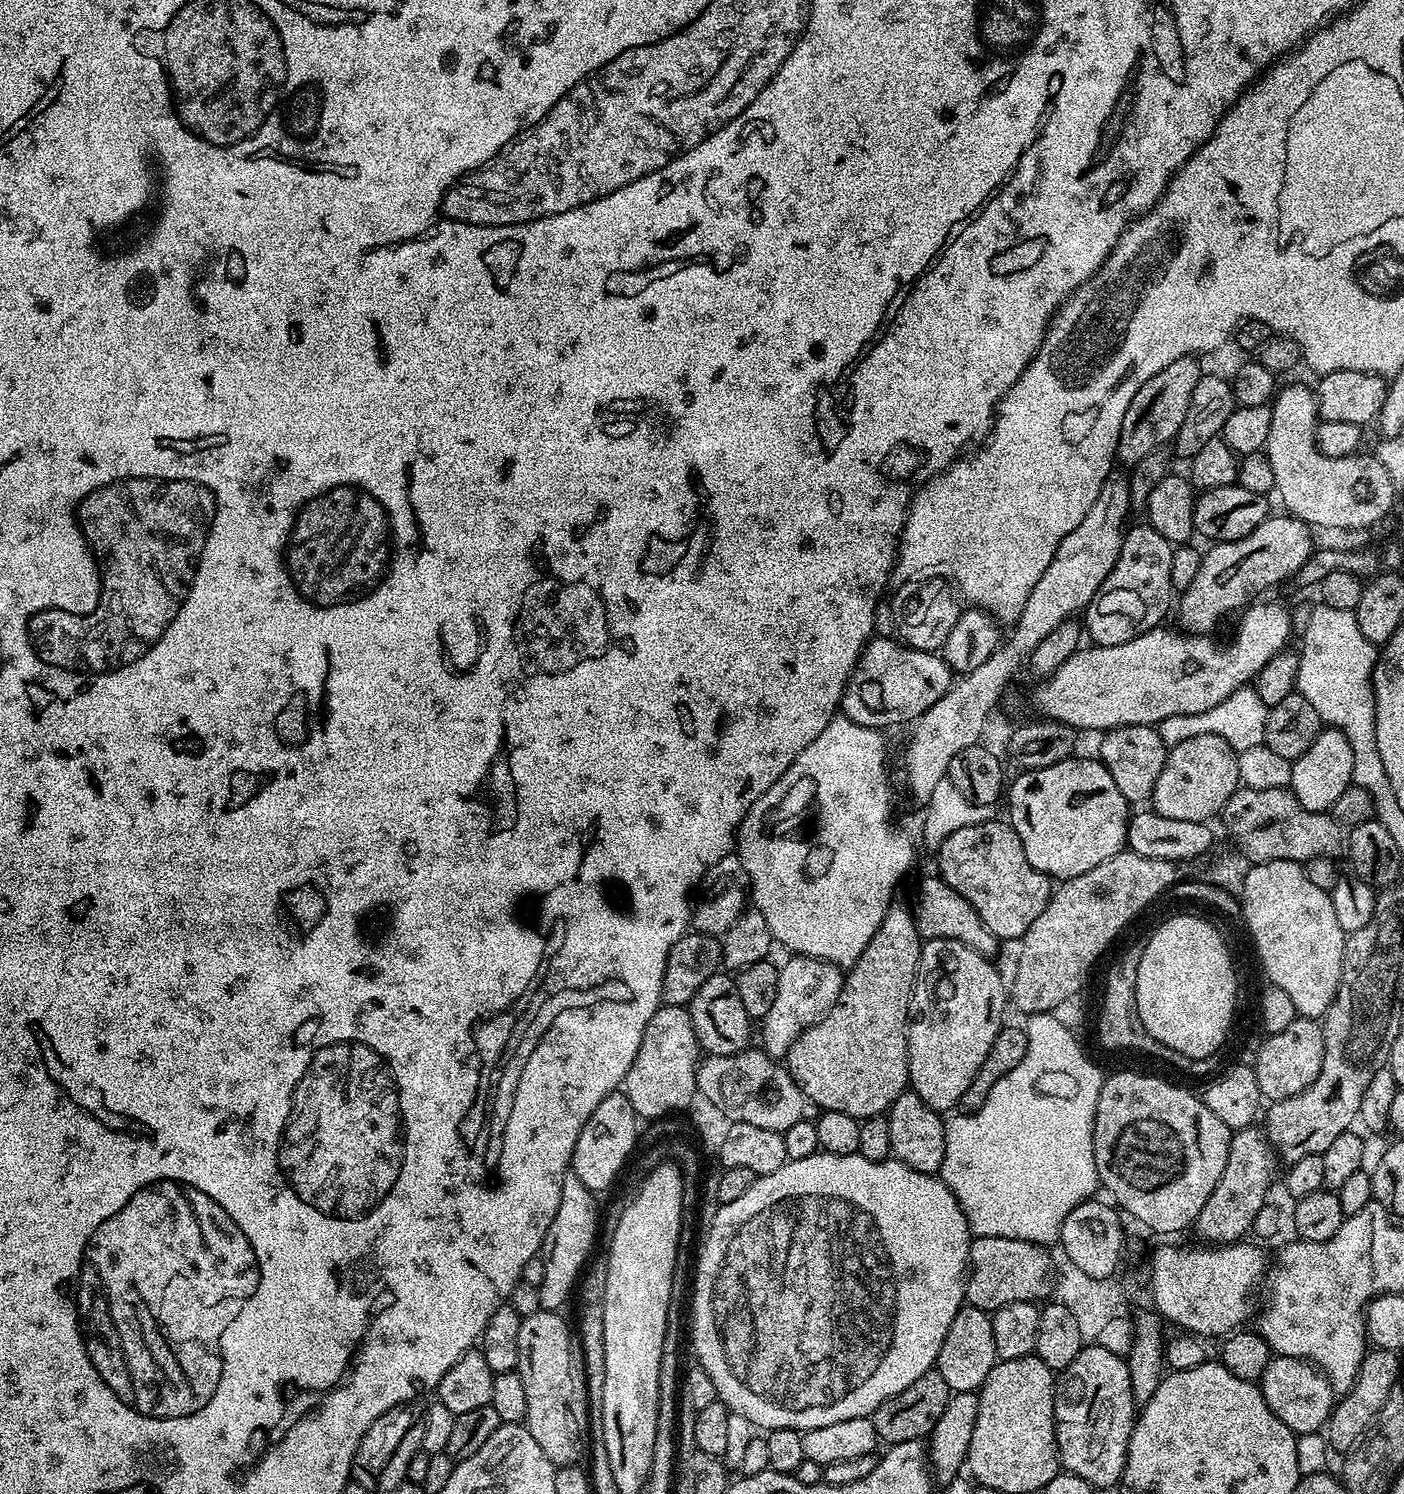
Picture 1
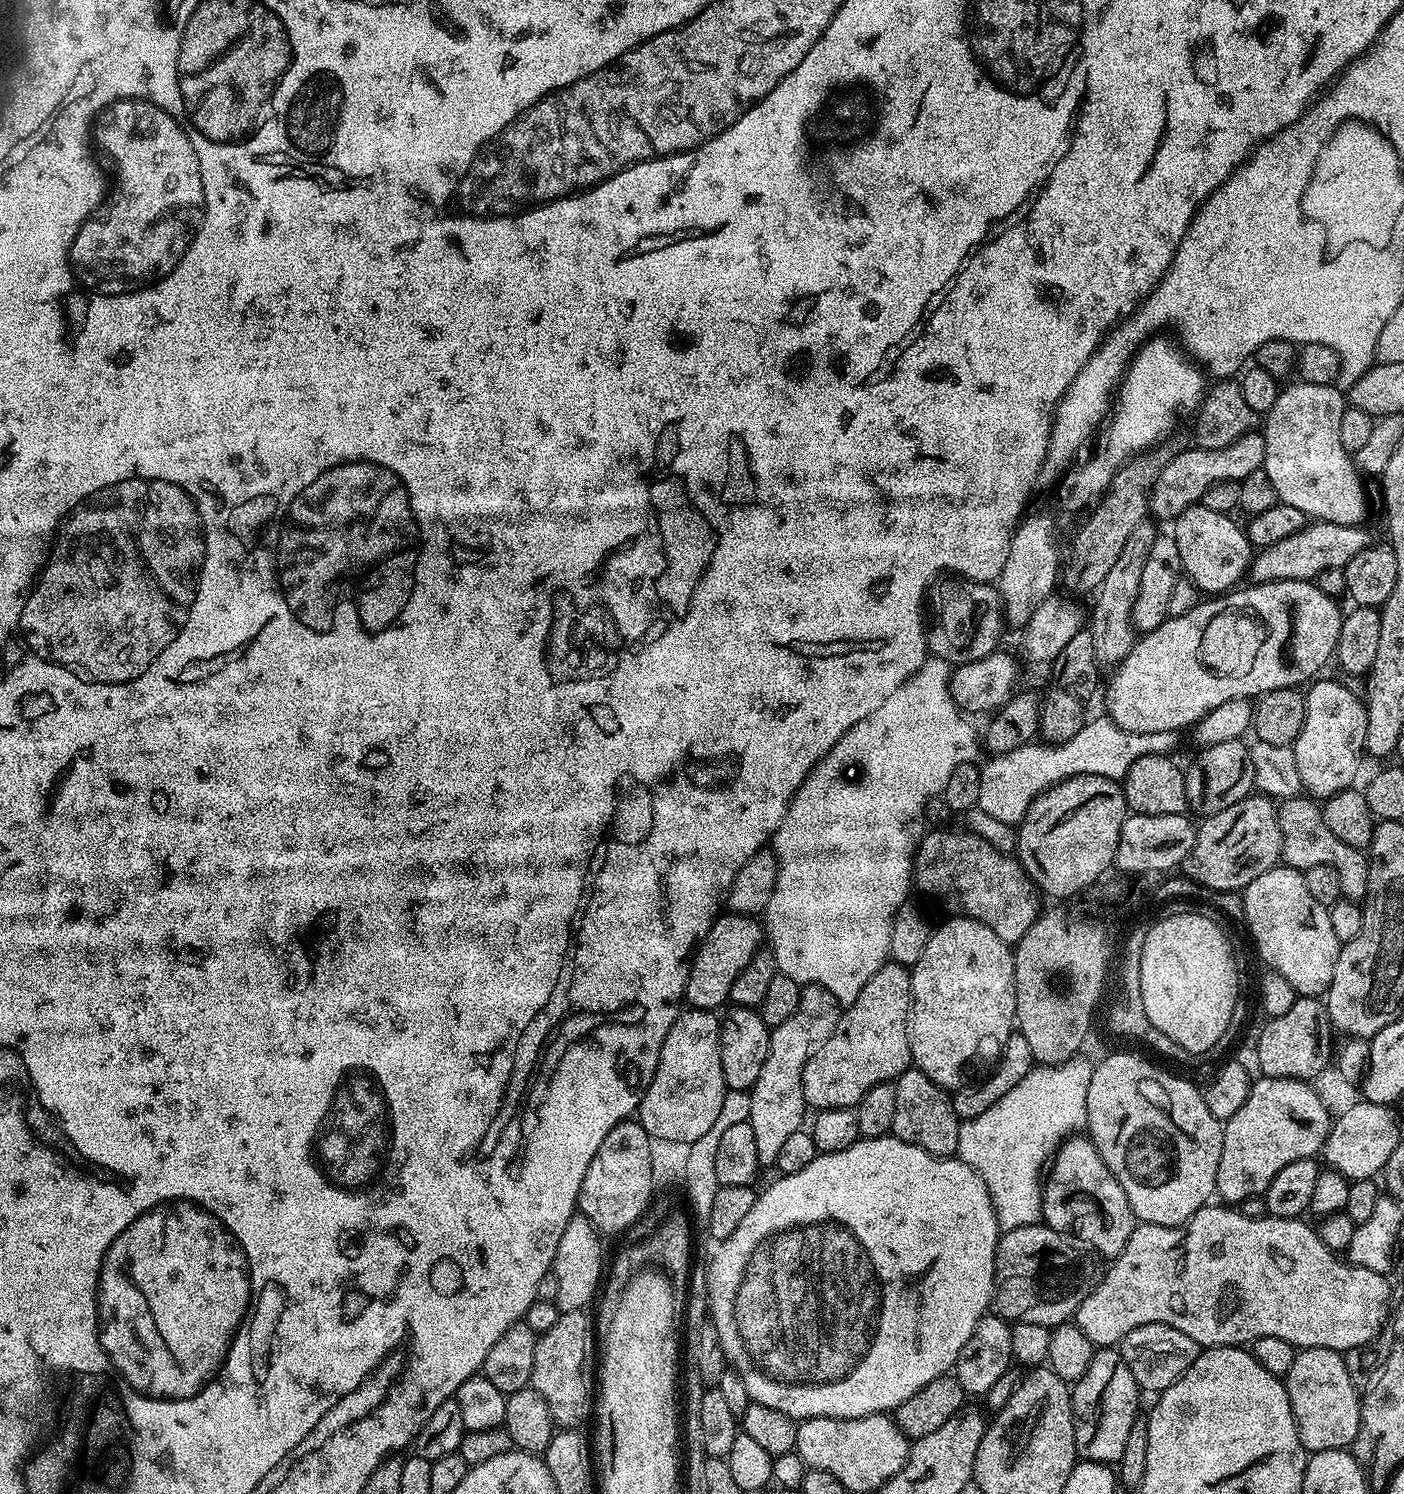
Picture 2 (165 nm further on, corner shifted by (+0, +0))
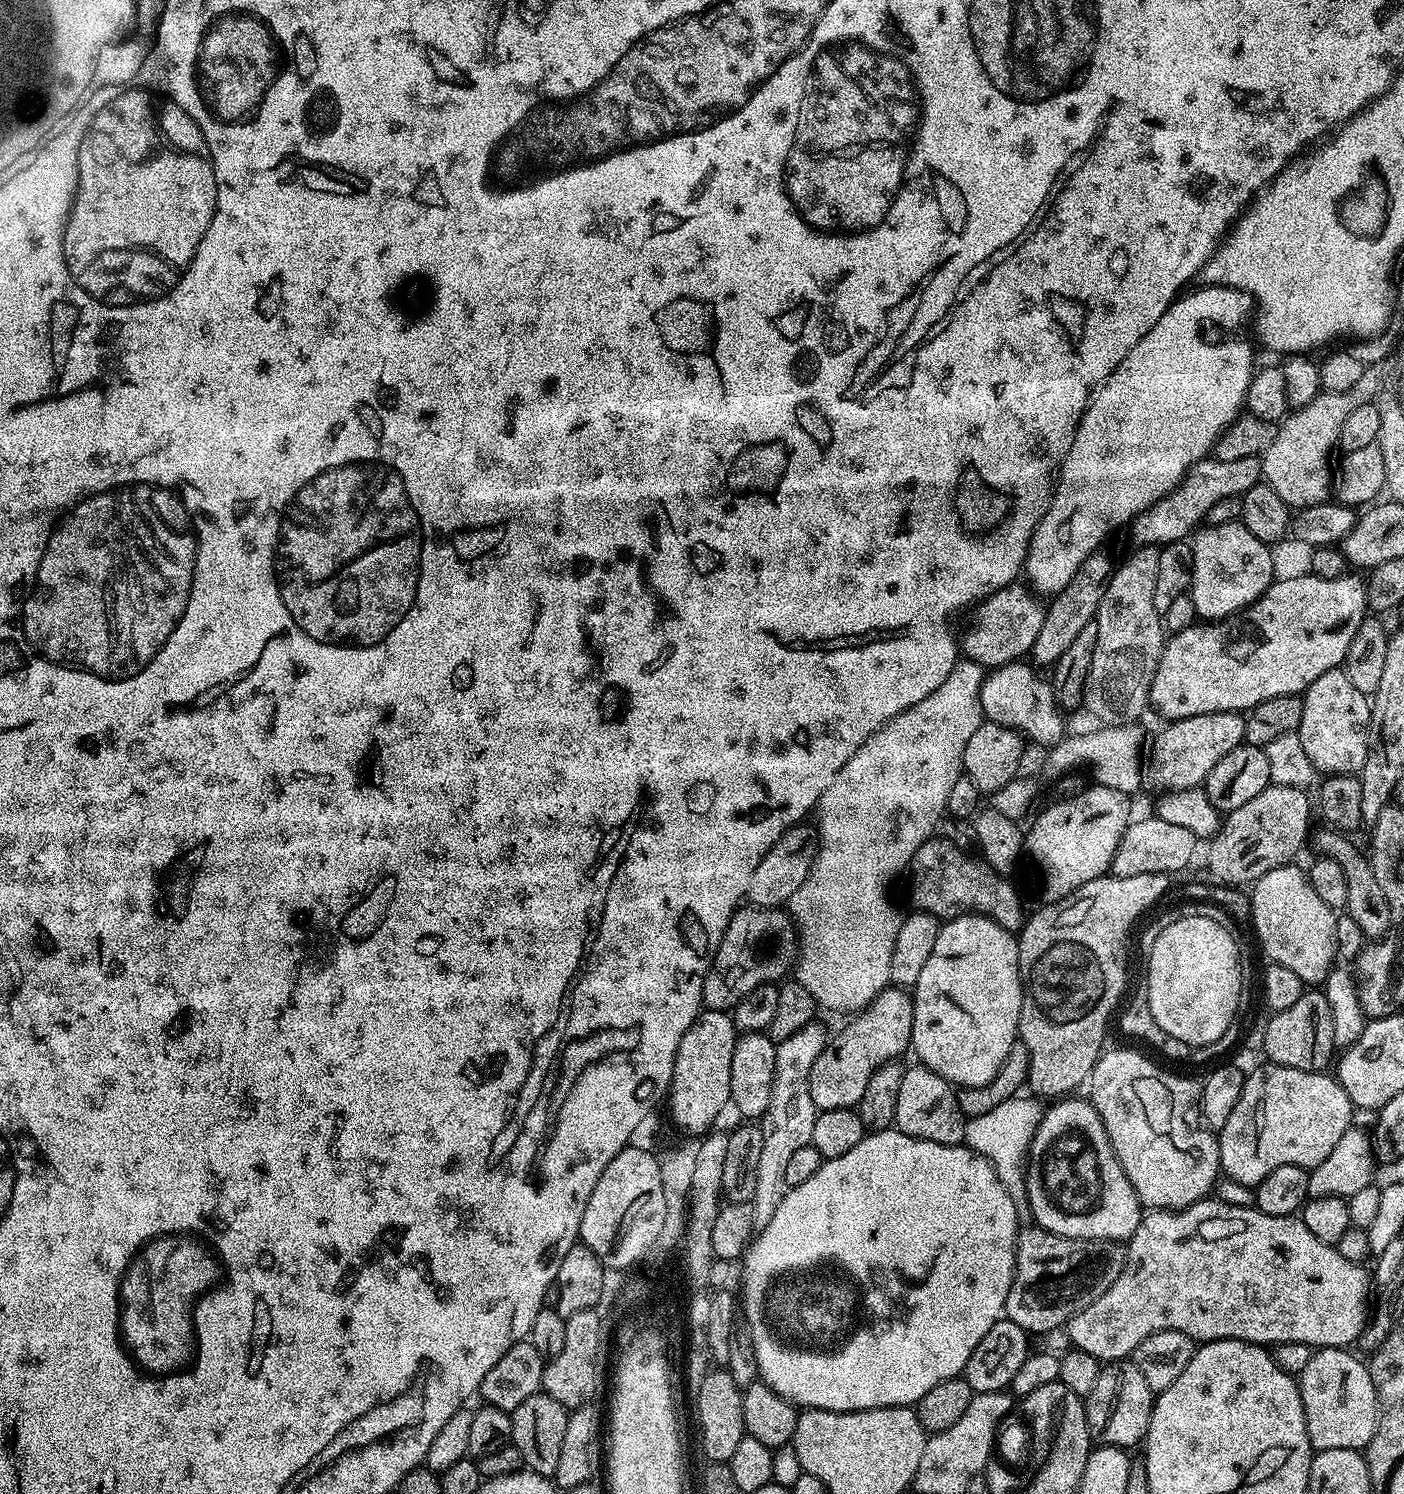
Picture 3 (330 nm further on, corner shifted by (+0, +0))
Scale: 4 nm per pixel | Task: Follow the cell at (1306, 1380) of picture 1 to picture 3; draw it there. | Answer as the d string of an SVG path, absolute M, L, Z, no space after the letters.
M1347 1347L1313 1351L1309 1365L1298 1378L1308 1437L1316 1452L1363 1450L1374 1438L1378 1419L1376 1387L1367 1363L1351 1356Z

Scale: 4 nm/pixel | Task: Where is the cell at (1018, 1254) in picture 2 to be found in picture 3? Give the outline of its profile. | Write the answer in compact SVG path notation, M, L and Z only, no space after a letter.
M1039 1226L1021 1227L1020 1236L1016 1239L1016 1269L1006 1298L1004 1316L1019 1326L1023 1332L1052 1332L1055 1328L1063 1329L1072 1317L1076 1316L1090 1302L1102 1298L1114 1278L1122 1274L1128 1261L1128 1249L1118 1240L1075 1240L1047 1232Z

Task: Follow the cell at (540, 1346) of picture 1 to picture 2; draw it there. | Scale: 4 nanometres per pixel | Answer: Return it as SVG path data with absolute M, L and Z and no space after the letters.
M587 1311L561 1312L558 1322L554 1322L550 1330L537 1335L530 1387L546 1398L553 1425L564 1430L576 1430L591 1412L593 1415L597 1372L598 1336Z

